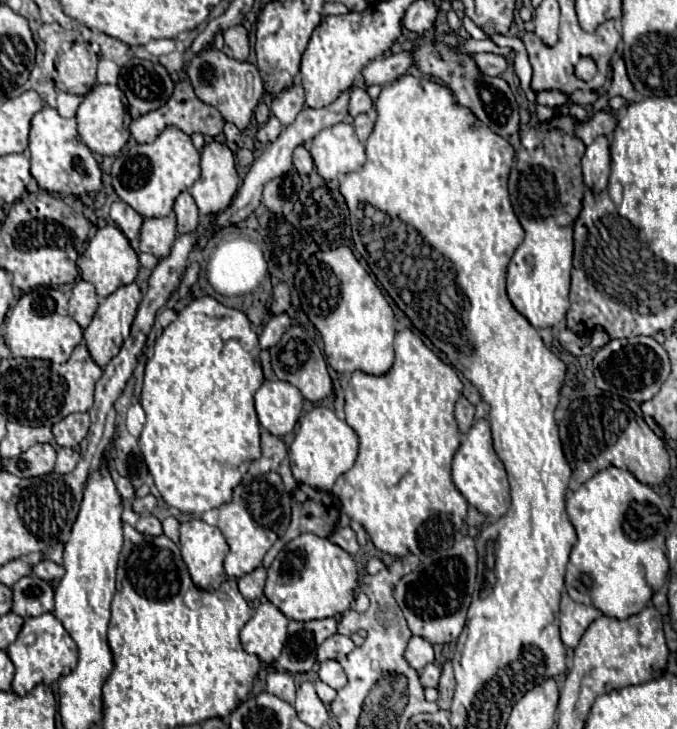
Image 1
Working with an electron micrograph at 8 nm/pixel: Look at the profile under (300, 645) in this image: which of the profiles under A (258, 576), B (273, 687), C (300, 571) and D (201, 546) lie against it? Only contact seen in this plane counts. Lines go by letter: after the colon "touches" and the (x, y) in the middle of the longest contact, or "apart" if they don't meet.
A: apart
B: touches (286, 671)
C: touches (312, 619)
D: apart

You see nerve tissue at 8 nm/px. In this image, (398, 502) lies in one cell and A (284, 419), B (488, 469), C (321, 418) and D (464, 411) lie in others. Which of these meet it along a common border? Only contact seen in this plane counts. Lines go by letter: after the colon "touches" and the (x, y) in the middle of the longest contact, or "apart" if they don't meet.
A: apart
B: touches (451, 474)
C: touches (357, 450)
D: touches (454, 415)

